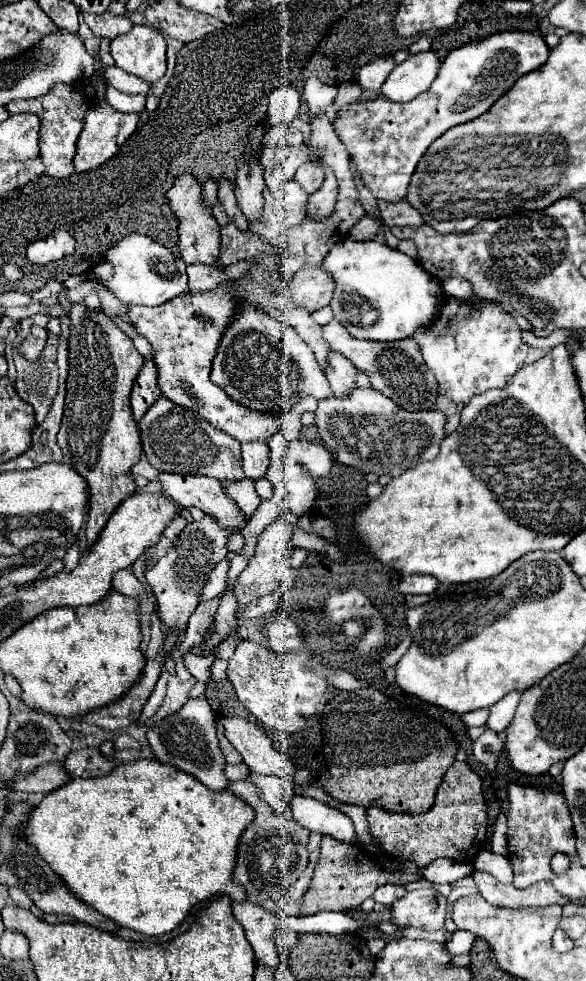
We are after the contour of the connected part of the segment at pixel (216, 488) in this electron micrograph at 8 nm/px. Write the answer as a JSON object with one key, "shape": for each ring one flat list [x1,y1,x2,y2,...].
{"shape":[[160,474,160,484,168,496,172,496,182,506,196,506,206,514,218,518,226,528,238,528,242,524,242,514,238,506,222,494,220,482,210,476,196,474]]}

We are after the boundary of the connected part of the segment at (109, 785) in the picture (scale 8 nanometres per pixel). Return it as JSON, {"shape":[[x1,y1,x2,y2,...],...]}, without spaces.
{"shape":[[136,760,136,762,126,762,126,766,122,764,120,768,114,770,114,774,106,774,106,776,98,776,98,778,72,778,62,788,46,794,42,798,42,802,38,806,34,806,34,810,28,814,28,820,20,826,20,834,28,842,28,846,32,846,44,858,44,862,54,870,54,874,64,882,68,892,74,894,78,900,82,900,92,910,106,916,108,920,116,922,118,926,140,932,142,936,162,936,162,934,168,934,174,928,178,928,194,906,202,904,204,900,208,900,214,894,232,896,232,900,236,900,236,902,246,899,242,886,236,886,232,882,232,866,236,862,238,838,252,820,254,820,254,810,250,808,250,804,246,804,242,798,234,796,232,792,218,794,218,792,208,790,202,782,198,782,190,774,176,770,174,766,164,766,156,760]]}

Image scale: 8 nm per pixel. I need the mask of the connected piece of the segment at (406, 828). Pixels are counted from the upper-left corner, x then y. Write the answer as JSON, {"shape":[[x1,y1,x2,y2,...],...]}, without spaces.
{"shape":[[456,762,444,774,434,806,424,814,396,814,382,808,368,808,370,832,382,842,386,854,412,860,420,870,436,858,450,858,458,862,474,860,480,852,480,844,486,838,486,802,482,792,482,780,464,762]]}

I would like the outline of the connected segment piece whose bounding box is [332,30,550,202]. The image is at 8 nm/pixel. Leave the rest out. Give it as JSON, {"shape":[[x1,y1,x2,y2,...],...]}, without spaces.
{"shape":[[516,30,500,32,488,36,486,40,476,40,452,50,442,60,440,72,432,86,414,100,404,104,394,104,384,98,354,102,338,112,332,126,356,162,358,172,372,194,378,200,396,202,406,196,416,164,438,136,452,126,466,124,482,116,512,88,520,76,540,68,548,60,548,54,550,48,538,34]]}

